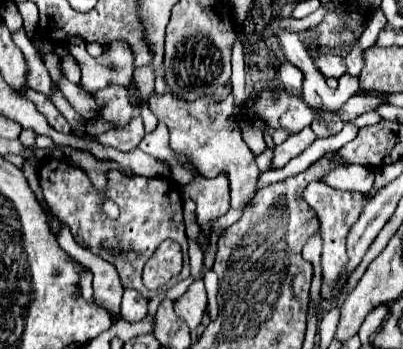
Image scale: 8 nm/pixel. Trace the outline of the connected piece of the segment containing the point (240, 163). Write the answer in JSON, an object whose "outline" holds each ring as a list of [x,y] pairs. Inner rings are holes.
{"outline":[[[172,94],[166,96],[150,96],[150,110],[158,120],[162,120],[170,130],[170,146],[174,152],[186,154],[188,160],[194,164],[200,176],[204,178],[216,178],[220,174],[226,174],[230,182],[230,206],[232,208],[246,208],[246,204],[252,200],[254,186],[258,180],[258,166],[256,160],[242,140],[242,134],[238,132],[236,124],[232,122],[232,110],[234,110],[234,96],[230,94],[222,102],[214,102],[214,98],[198,98],[196,102],[180,102],[180,98],[172,98]]]}

